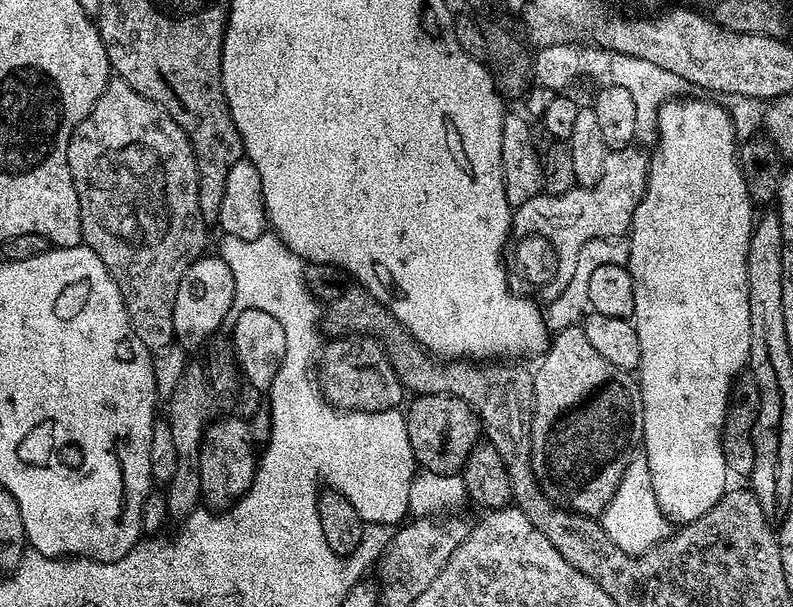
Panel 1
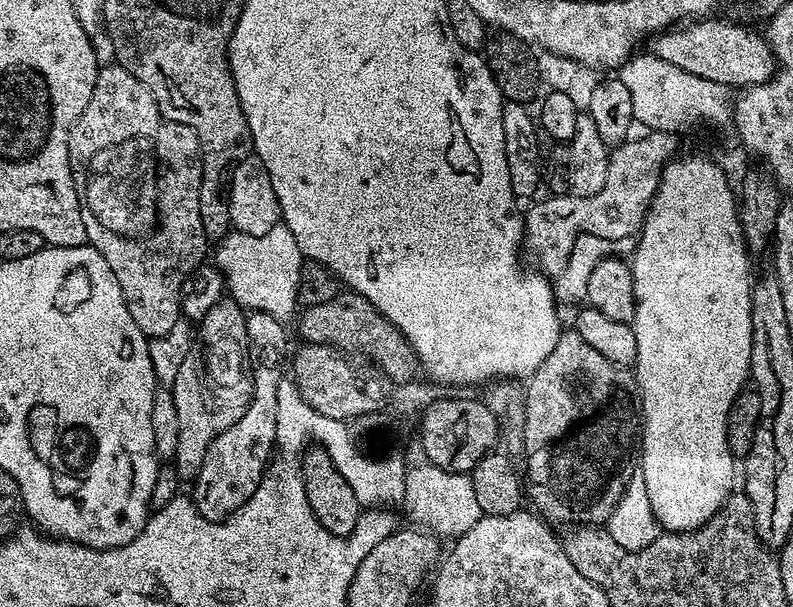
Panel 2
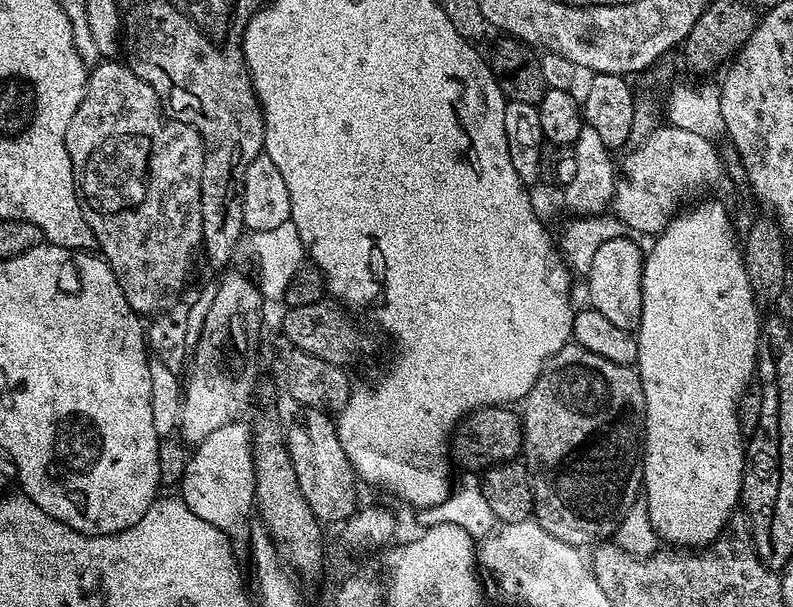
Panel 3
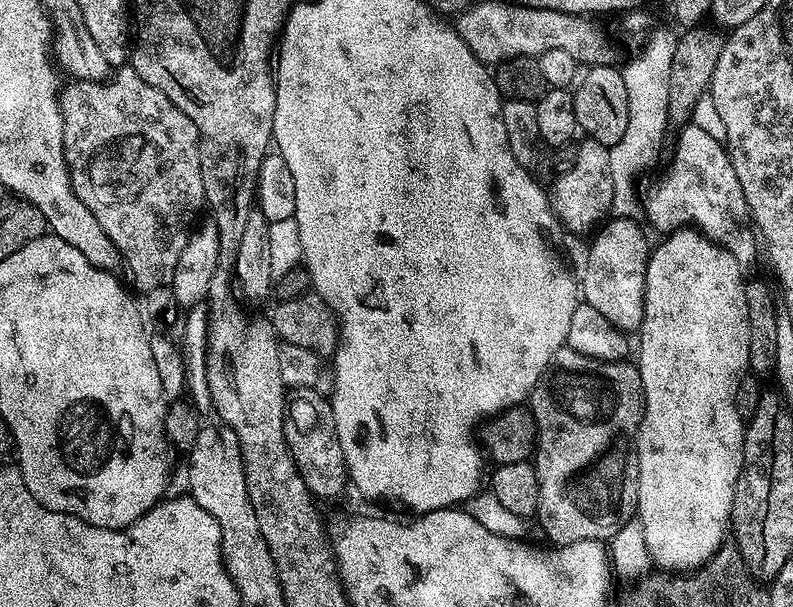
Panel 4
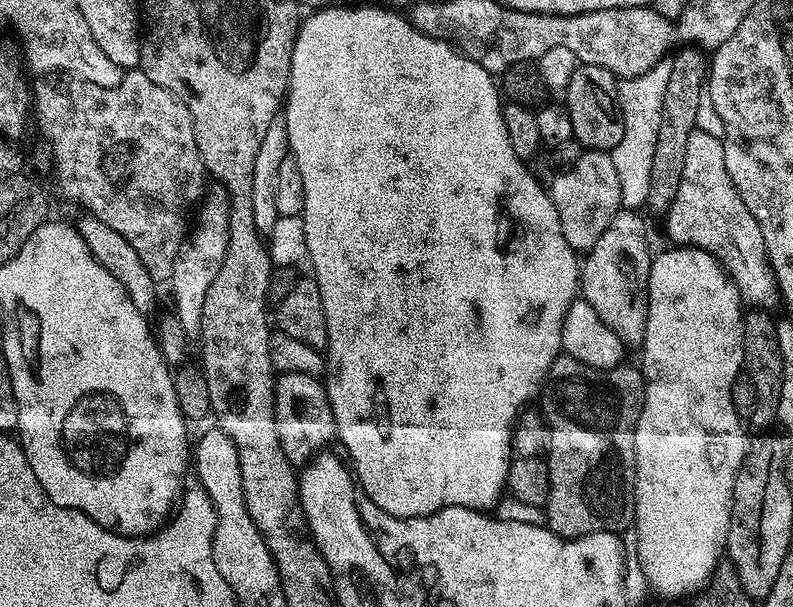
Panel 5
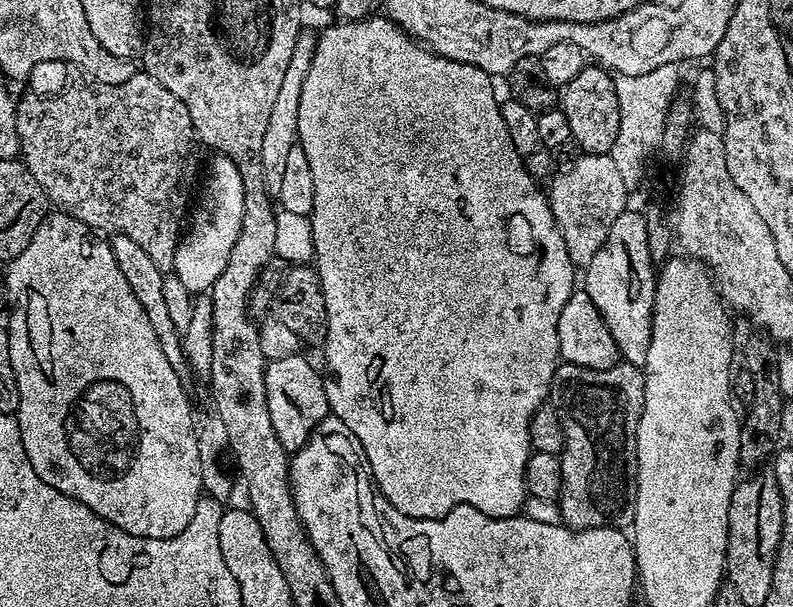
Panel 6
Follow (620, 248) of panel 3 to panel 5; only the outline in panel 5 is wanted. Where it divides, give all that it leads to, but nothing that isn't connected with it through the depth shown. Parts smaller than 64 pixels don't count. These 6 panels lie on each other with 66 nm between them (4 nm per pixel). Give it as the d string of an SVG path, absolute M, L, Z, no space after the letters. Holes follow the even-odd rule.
M621 210L606 226L602 238L583 257L578 285L582 299L594 306L598 318L626 346L643 345L648 317L648 279L654 252L648 249L648 228L640 215L636 210Z

